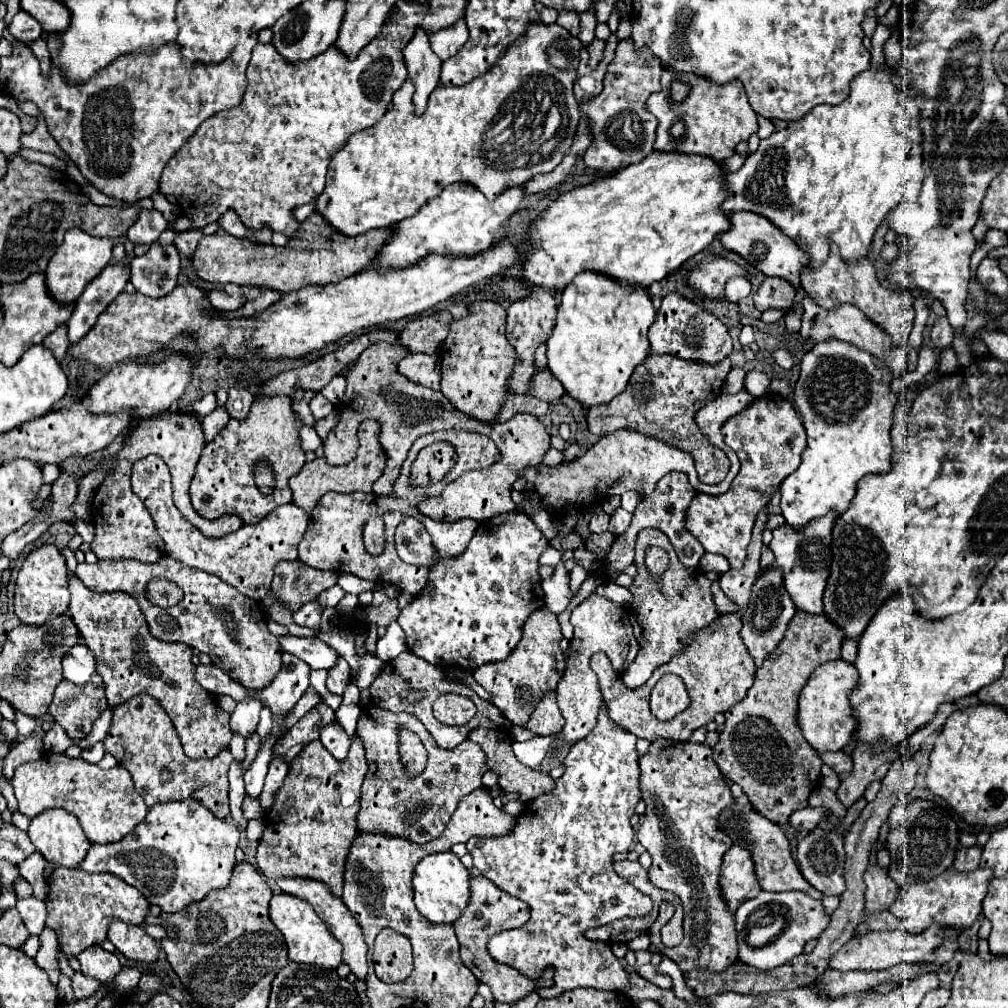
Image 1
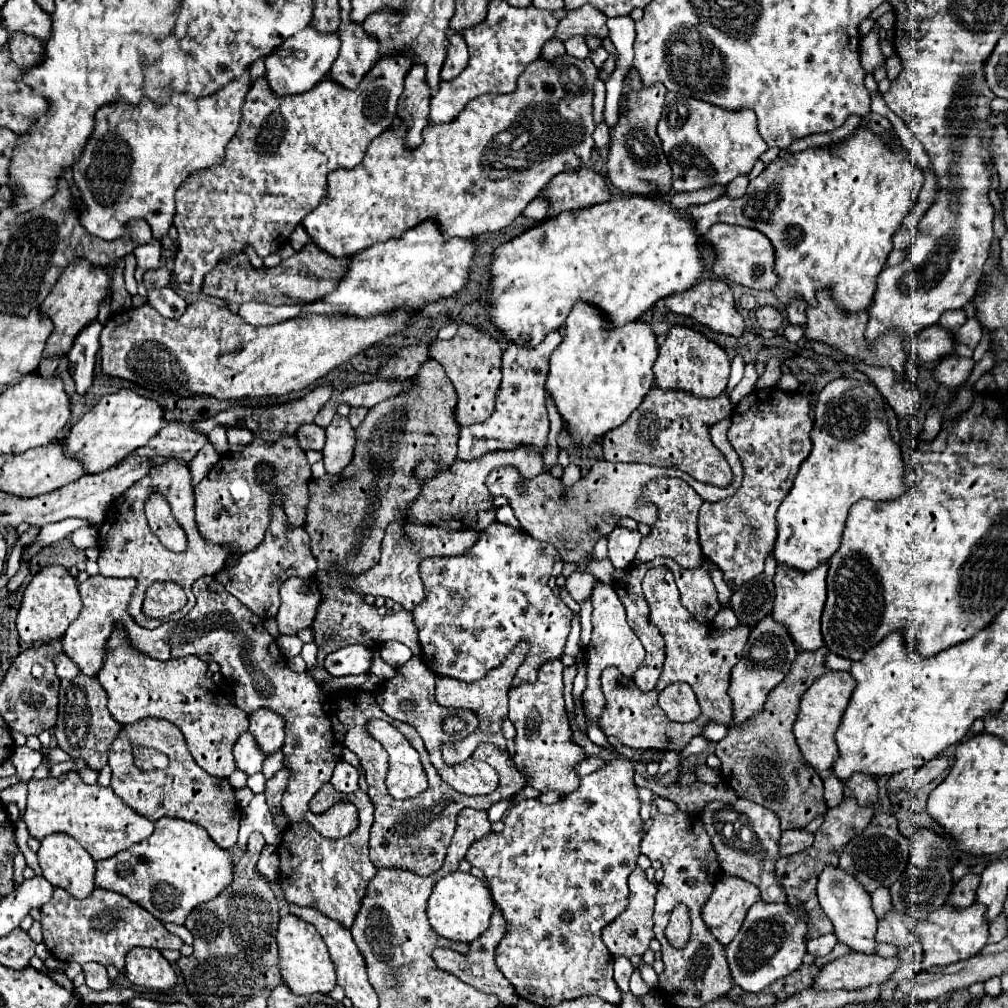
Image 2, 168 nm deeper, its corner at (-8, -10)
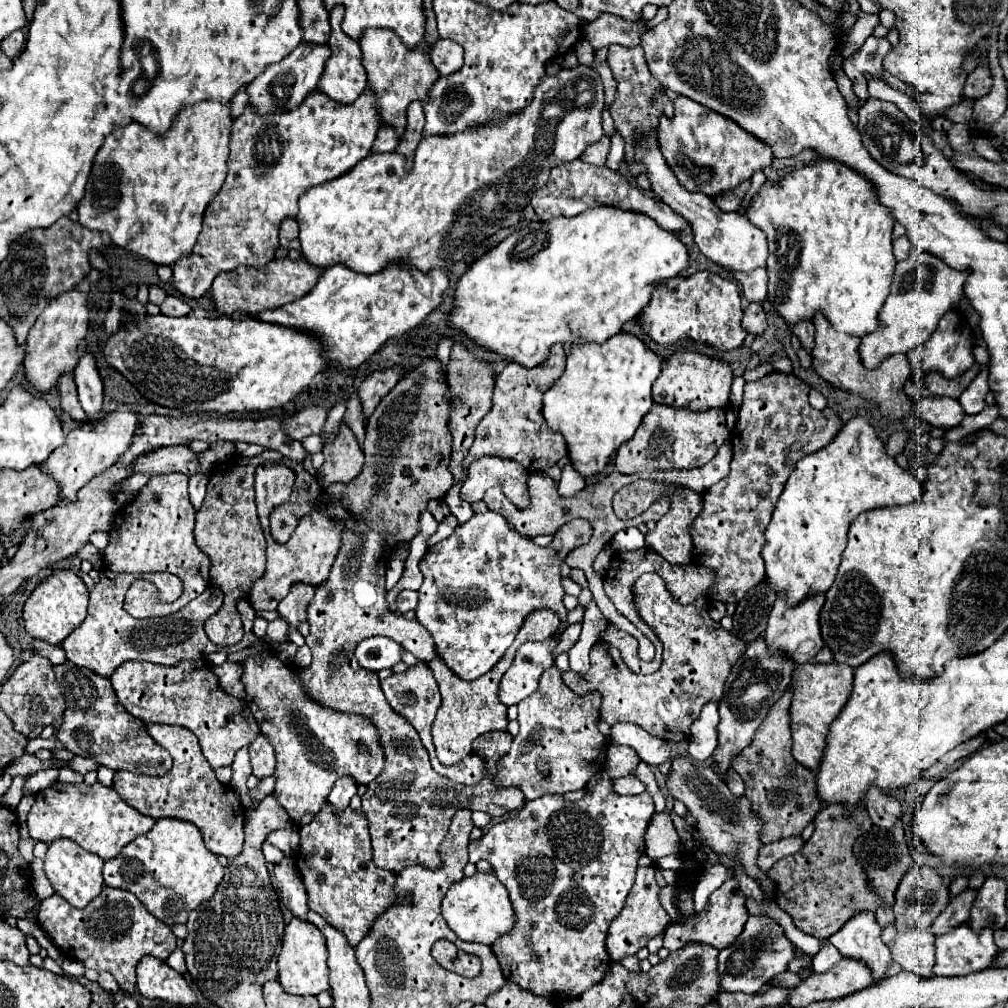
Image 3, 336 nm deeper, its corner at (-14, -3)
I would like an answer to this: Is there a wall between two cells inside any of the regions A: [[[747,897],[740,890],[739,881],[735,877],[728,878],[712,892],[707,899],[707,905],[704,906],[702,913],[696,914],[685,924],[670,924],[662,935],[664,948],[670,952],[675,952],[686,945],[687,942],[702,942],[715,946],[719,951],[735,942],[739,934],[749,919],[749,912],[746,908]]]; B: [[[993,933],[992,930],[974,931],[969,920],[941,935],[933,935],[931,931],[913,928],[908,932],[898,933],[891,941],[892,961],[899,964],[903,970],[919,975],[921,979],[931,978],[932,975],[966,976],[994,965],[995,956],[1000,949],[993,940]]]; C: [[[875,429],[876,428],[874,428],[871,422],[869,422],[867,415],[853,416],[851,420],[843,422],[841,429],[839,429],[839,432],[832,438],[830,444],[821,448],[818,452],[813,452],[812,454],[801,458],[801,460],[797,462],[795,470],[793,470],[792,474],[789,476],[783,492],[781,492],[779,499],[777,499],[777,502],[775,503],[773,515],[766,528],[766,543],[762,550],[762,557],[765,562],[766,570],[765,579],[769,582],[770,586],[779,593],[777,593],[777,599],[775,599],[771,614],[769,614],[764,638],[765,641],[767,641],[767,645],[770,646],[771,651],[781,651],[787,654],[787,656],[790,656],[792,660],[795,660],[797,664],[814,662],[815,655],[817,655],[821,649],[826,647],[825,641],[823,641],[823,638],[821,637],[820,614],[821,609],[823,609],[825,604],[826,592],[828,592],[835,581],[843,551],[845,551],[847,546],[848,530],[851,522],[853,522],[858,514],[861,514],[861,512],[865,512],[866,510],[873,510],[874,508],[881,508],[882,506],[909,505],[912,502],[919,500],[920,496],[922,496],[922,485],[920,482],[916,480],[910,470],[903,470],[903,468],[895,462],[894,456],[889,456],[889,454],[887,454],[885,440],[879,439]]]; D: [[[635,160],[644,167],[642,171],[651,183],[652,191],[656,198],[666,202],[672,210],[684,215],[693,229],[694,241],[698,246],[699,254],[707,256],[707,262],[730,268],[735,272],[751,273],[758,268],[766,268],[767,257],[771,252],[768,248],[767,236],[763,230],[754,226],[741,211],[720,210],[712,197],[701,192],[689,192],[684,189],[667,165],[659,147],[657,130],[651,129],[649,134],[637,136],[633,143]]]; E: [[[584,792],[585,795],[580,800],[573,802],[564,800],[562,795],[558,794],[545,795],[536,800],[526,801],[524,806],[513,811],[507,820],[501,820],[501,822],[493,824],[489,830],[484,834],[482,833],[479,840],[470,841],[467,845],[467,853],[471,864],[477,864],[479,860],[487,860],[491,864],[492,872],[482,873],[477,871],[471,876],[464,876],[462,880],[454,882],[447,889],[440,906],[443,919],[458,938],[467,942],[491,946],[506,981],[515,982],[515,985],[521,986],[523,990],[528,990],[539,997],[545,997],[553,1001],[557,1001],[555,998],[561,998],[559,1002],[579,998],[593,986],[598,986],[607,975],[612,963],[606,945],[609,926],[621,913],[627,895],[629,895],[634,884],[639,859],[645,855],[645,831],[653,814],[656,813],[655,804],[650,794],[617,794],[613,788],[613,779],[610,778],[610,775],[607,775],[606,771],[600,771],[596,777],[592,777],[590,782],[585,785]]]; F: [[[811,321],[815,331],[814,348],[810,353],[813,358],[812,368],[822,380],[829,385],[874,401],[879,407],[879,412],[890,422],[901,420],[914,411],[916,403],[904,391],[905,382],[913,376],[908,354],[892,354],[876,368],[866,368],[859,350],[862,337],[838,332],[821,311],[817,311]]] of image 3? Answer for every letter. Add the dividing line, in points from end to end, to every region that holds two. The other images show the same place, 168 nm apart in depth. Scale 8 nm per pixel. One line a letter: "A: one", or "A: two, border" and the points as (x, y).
A: one
B: two, border (936, 935), (933, 940), (934, 962), (931, 969), (933, 974)
C: two, border (779, 592), (781, 590), (785, 594), (790, 604), (795, 604), (812, 592), (825, 593)
D: one
E: two, border (491, 872), (506, 889), (514, 915), (510, 929), (502, 933), (491, 945)
F: one

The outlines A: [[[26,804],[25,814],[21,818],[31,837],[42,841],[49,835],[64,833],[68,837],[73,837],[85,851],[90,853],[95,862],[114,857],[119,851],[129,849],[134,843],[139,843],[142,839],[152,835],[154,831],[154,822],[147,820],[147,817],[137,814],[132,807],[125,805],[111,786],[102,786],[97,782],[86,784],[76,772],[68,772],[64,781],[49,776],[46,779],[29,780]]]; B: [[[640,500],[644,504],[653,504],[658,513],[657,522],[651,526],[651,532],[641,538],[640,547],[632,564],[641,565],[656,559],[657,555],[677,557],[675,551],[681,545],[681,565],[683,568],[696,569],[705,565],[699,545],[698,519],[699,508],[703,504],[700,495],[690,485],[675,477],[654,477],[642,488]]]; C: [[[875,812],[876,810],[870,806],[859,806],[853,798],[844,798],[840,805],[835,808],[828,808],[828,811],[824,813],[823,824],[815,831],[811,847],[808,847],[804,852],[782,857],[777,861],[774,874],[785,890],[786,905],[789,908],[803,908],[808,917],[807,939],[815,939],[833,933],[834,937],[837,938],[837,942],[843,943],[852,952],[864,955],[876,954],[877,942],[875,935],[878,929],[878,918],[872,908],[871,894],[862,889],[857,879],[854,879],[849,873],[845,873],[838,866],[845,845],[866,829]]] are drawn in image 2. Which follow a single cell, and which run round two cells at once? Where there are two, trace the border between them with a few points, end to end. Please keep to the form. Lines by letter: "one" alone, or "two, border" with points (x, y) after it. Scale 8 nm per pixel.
A: one
B: one
C: two, border (837, 866), (828, 865), (818, 875), (815, 887), (818, 905), (832, 923), (833, 932)

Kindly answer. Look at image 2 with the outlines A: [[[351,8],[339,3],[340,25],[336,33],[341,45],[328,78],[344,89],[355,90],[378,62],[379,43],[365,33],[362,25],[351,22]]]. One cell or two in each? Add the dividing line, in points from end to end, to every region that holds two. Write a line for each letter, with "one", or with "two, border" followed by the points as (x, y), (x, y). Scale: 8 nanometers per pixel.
A: one

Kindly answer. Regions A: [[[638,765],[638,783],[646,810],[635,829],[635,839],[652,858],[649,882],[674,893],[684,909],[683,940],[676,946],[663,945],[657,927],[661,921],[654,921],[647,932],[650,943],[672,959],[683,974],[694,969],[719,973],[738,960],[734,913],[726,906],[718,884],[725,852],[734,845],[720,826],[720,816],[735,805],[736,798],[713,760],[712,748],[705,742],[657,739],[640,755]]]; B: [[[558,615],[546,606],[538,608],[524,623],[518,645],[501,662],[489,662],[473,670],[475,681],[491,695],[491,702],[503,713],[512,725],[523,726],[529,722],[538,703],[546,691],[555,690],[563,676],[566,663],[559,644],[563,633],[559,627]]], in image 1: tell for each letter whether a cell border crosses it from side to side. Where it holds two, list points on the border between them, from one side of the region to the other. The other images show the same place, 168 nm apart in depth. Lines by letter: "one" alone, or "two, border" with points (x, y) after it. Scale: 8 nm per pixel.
A: one
B: one

